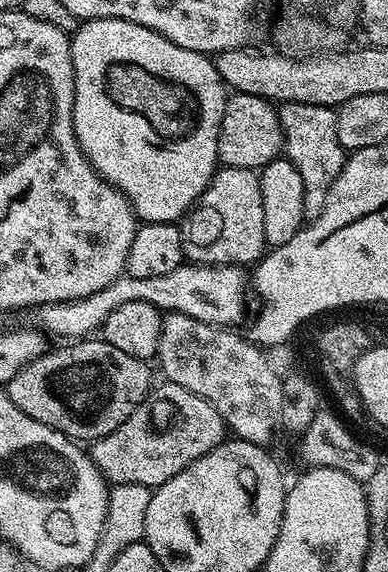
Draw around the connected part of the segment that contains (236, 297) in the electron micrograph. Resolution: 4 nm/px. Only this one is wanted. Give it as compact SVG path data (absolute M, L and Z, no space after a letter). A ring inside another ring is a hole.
M183 262L169 274L160 274L160 278L132 278L128 275L117 276L104 290L88 294L88 298L41 304L33 309L33 327L62 338L86 338L97 333L102 323L124 302L146 301L163 313L179 312L188 314L200 322L219 326L238 326L246 312L246 292L248 296L248 272L245 267L236 264L196 264Z

